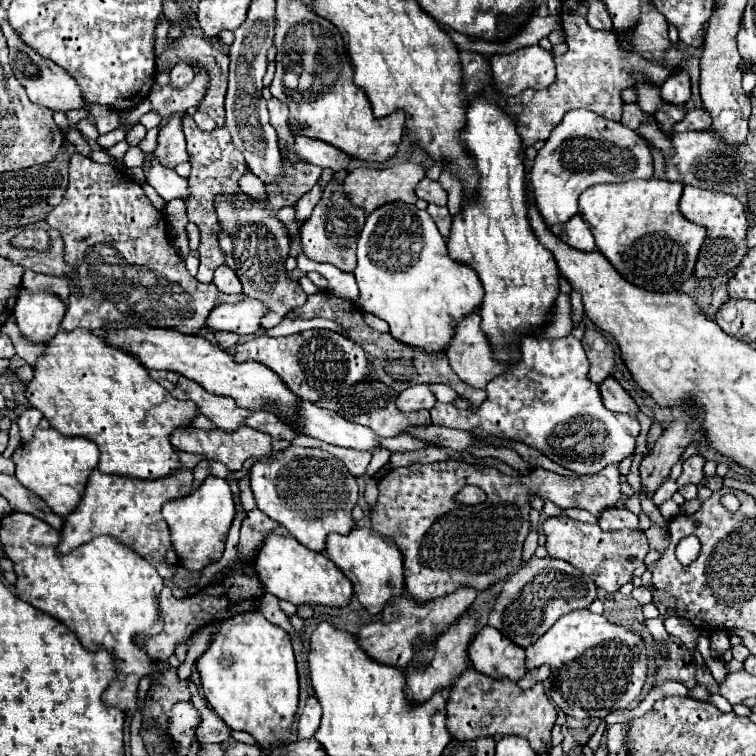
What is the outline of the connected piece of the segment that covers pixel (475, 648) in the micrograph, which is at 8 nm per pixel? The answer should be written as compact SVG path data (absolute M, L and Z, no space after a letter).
M484 626L476 634L468 652L474 668L484 676L518 682L526 674L524 648L516 648L516 644L500 636L492 626Z

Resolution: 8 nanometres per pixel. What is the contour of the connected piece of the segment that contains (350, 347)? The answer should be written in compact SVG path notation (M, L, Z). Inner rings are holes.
M306 330L284 338L270 338L264 334L250 342L238 344L234 360L236 362L254 360L268 366L300 400L308 402L330 400L332 396L338 396L344 388L360 380L366 380L370 372L366 352L358 344L354 344L352 340L344 338L334 330Z

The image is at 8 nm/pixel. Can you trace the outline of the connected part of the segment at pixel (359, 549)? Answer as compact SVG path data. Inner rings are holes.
M356 526L348 536L330 534L326 540L326 556L342 570L342 574L352 582L354 594L360 604L370 612L382 612L384 604L392 596L400 596L404 592L404 558L402 552L392 544L392 540L372 532L372 528Z

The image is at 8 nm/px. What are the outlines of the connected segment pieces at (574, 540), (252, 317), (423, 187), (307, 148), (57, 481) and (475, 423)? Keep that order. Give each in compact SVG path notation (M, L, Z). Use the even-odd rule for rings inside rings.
M552 516L546 518L544 524L546 534L546 550L550 556L560 558L586 576L594 580L598 588L606 592L616 592L622 584L632 580L632 572L644 564L644 556L648 554L648 540L642 530L620 530L620 532L604 532L598 524L584 524L572 520L568 516Z
M244 298L240 304L220 304L210 312L206 328L210 332L234 332L240 336L254 334L264 312L264 304L252 298Z
M428 178L418 182L416 196L426 200L428 204L438 204L438 206L446 206L446 200L448 200L448 196L442 190L442 186L438 182L434 182L434 180L428 180Z
M296 136L294 144L292 144L292 152L296 152L296 156L300 156L302 160L306 160L310 164L316 164L320 168L332 168L334 172L348 168L348 164L350 164L348 154L344 154L342 150L334 148L328 142L314 140L314 138Z
M38 428L34 440L20 444L12 454L16 464L16 478L32 492L36 492L58 516L68 516L80 504L90 472L98 466L98 446L86 438L68 438L58 430Z
M570 334L570 336L564 336L564 338L532 338L532 336L528 336L528 338L522 340L520 350L522 350L522 360L520 360L518 364L510 366L504 374L496 376L496 378L488 384L488 398L482 402L482 406L480 406L476 412L472 412L472 410L468 410L468 408L466 408L466 410L458 410L454 404L440 404L440 402L436 402L434 408L430 410L430 414L432 414L432 424L446 426L446 428L458 428L458 430L482 428L482 430L486 430L486 432L498 436L498 438L510 438L510 440L516 440L516 442L524 442L524 444L528 444L530 448L540 450L544 456L548 456L548 458L550 458L552 462L556 462L558 466L568 468L568 470L572 470L572 472L576 472L576 474L600 472L600 468L606 468L608 464L620 464L626 456L632 456L632 454L634 454L636 438L638 438L638 434L640 434L640 422L638 422L634 416L630 416L630 414L610 412L610 410L602 404L598 386L596 386L594 382L590 382L588 376L586 376L590 364L588 364L588 360L586 360L586 354L584 354L584 348L582 348L582 342L580 342L580 340L576 340L572 334Z

